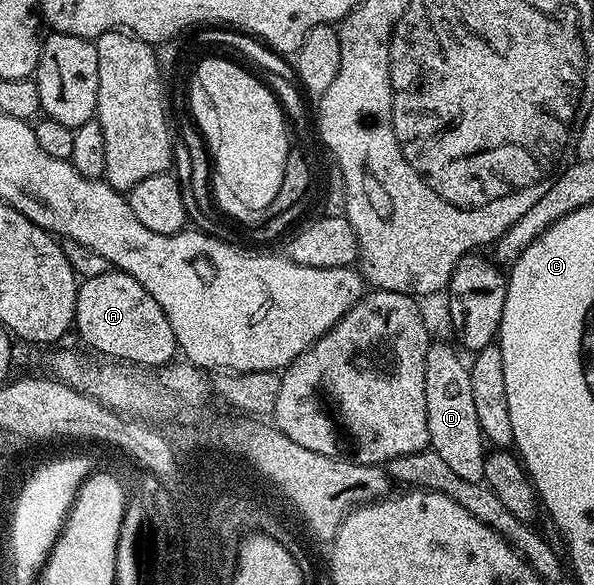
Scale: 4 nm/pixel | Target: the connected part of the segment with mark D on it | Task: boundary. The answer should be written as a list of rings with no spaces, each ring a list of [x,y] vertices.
[[[438,340],[431,342],[425,356],[425,411],[431,450],[462,479],[481,482],[488,451],[473,406],[469,366],[448,344]]]

